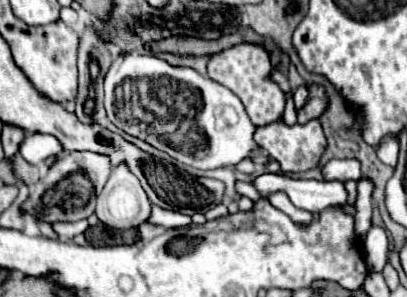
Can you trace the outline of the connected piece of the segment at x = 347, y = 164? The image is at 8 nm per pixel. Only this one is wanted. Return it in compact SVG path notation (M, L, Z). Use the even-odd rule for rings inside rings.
M348 158L348 160L330 160L324 166L322 172L324 172L326 180L340 180L340 182L358 180L362 176L362 168L358 166L358 162L354 162L354 158Z

